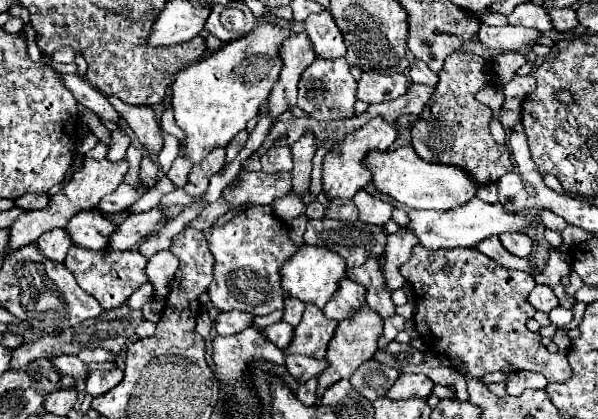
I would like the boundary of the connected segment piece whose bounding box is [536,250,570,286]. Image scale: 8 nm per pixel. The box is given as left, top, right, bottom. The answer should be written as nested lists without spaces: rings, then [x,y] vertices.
[[[550,250],[550,260],[542,272],[536,274],[538,284],[556,286],[563,276],[569,275],[570,265],[564,260],[564,255],[558,250]]]

